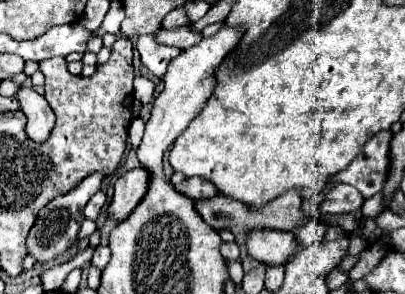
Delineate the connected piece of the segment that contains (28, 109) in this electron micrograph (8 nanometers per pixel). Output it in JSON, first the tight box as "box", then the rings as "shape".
{"box":[16,88,56,144],"shape":[[[22,88],[16,98],[22,102],[22,112],[28,118],[26,124],[26,136],[36,142],[42,144],[46,142],[46,138],[50,136],[56,116],[50,108],[50,104],[46,102],[46,98],[42,94],[38,94],[34,88]]]}

